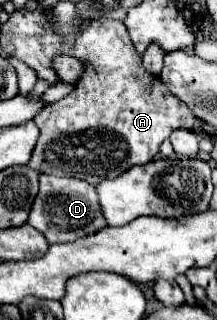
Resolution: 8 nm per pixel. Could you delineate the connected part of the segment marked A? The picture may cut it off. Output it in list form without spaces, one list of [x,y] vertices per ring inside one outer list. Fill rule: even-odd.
[[[86,21],[68,55],[84,63],[84,73],[70,95],[50,103],[34,117],[40,139],[30,167],[38,173],[76,177],[98,185],[104,179],[118,177],[128,167],[152,161],[160,143],[174,129],[192,129],[196,117],[168,93],[158,77],[142,67],[142,57],[136,53],[122,21]]]

